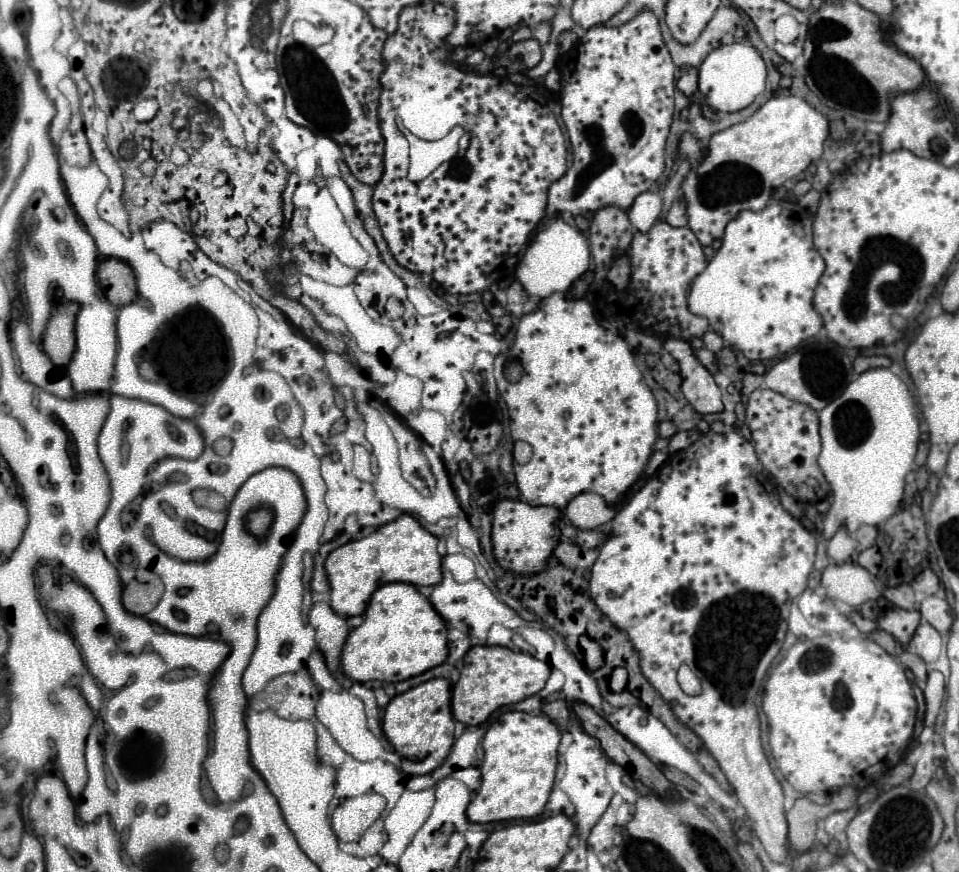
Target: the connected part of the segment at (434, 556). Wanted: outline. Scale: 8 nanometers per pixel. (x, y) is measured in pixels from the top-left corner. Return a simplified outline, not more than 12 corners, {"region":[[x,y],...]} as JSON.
{"region":[[411,515],[329,553],[331,607],[363,615],[383,583],[437,585],[437,537]]}

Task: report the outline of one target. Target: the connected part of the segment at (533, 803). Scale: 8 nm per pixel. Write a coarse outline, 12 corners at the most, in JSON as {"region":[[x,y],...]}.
{"region":[[503,713],[483,737],[469,821],[539,817],[561,731]]}

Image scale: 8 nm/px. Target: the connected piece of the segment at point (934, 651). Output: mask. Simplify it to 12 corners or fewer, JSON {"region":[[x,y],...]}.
{"region":[[927,623],[915,631],[915,653],[925,663],[937,661],[943,639]]}

